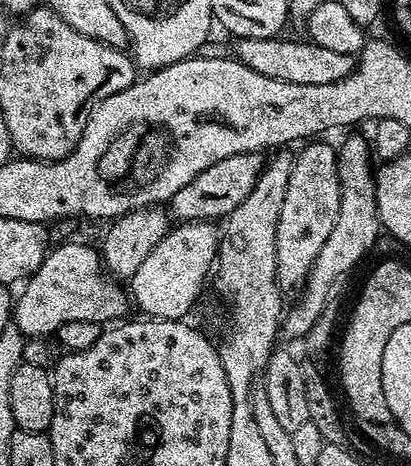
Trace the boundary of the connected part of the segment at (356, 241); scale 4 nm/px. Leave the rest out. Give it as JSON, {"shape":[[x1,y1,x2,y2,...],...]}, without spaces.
{"shape":[[354,132,341,146,338,145,336,153,340,182,340,210,336,224,310,264,309,277,301,292,303,298,290,312,288,309,282,319,282,333,298,340,306,337,327,308,327,298,333,284,349,273,367,252,369,254,374,249,382,229,381,220,378,218,377,182,370,141,363,134]]}

